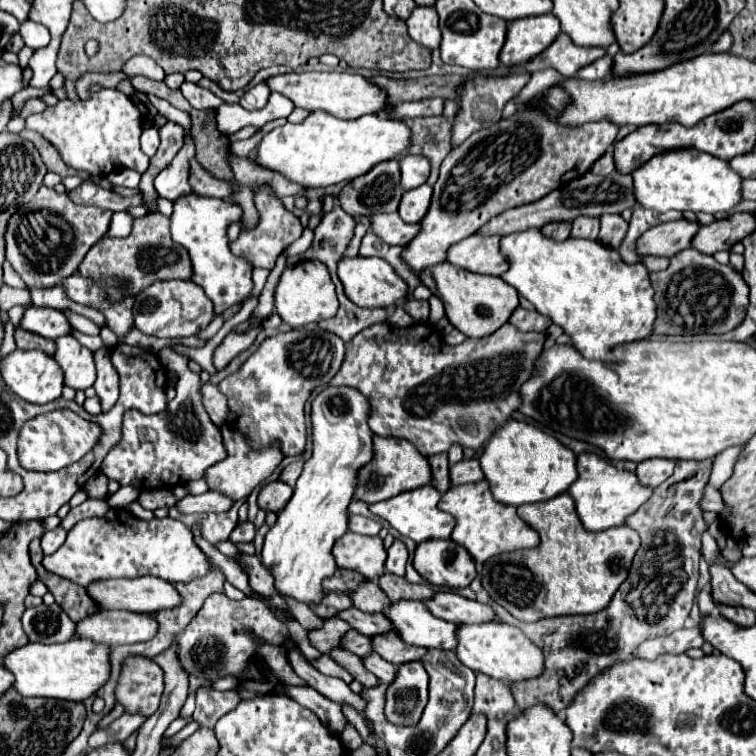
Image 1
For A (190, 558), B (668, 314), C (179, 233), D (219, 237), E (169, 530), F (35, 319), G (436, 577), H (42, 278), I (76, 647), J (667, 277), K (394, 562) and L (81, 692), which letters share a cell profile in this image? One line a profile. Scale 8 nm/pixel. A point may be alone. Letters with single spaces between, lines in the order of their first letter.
A E
B J
C D
F
G
H
I L
K

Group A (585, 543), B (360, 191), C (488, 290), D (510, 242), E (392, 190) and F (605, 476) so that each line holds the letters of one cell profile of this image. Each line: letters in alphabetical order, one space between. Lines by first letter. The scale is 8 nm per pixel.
A
B E
C
D
F

